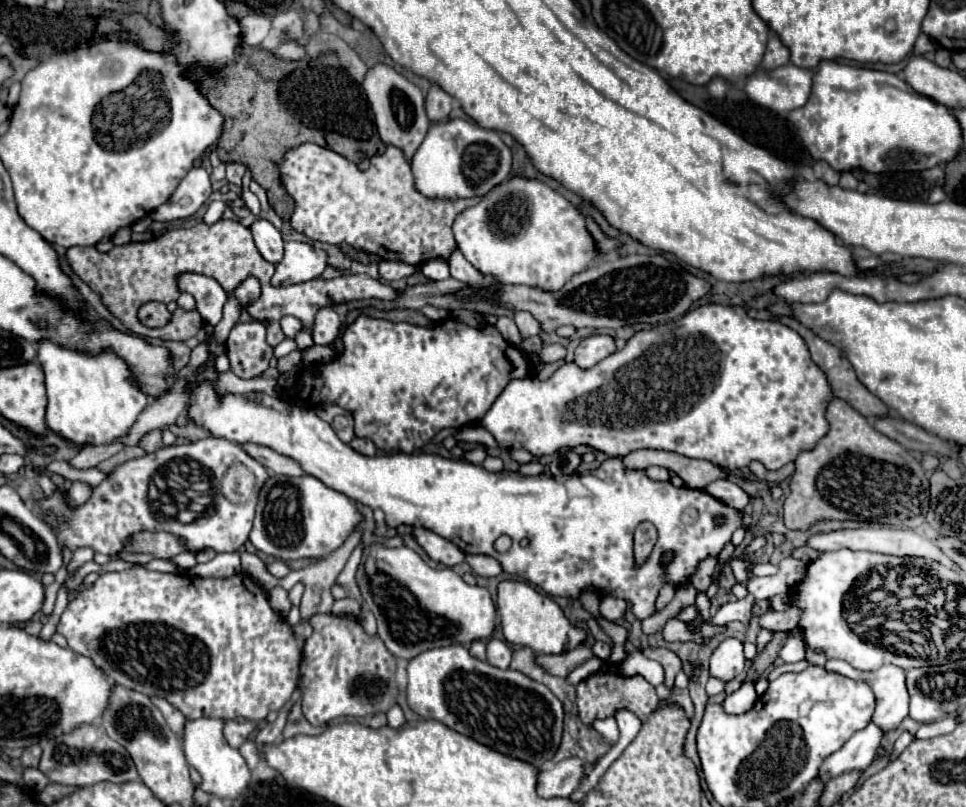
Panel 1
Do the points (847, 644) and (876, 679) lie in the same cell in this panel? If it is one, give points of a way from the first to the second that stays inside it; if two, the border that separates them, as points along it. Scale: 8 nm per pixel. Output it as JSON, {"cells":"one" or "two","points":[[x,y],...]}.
{"cells":"two","points":[[828,660],[840,659],[842,662],[847,662],[851,667],[862,672],[876,671],[883,665],[888,664],[906,670]]}

